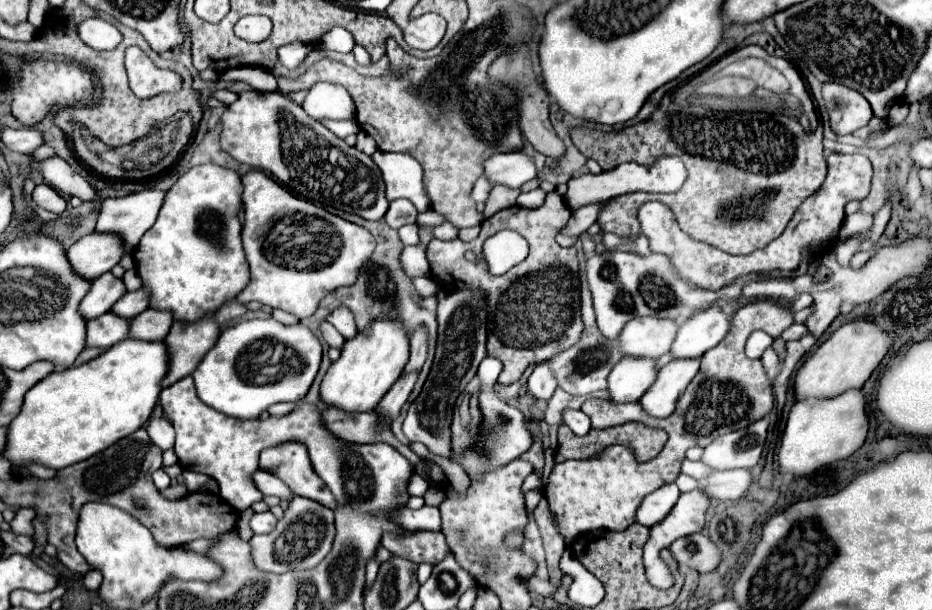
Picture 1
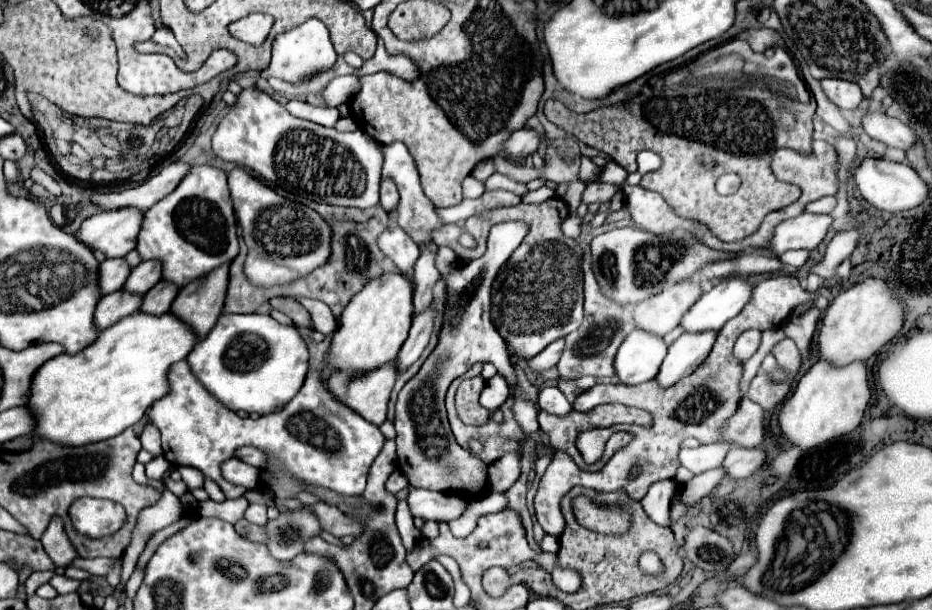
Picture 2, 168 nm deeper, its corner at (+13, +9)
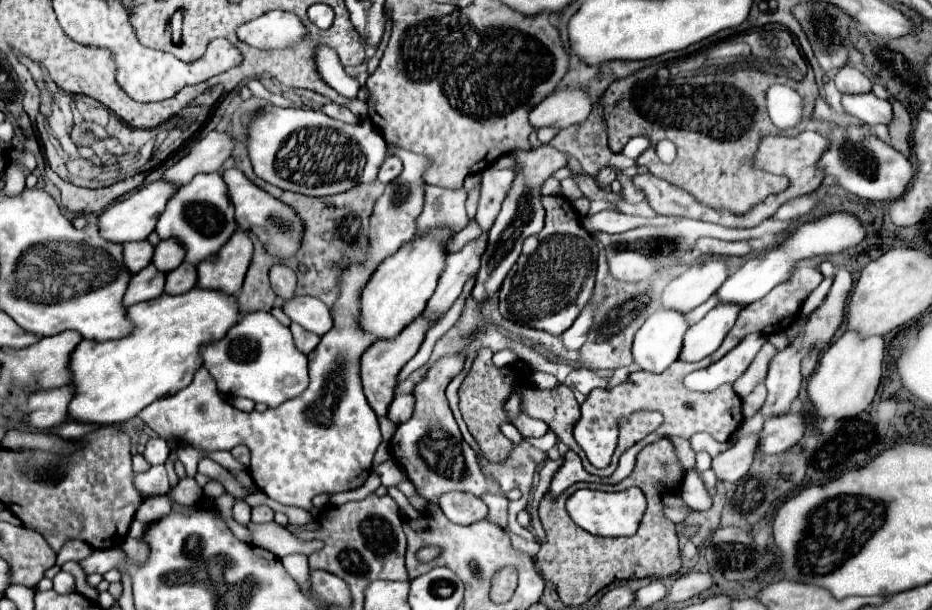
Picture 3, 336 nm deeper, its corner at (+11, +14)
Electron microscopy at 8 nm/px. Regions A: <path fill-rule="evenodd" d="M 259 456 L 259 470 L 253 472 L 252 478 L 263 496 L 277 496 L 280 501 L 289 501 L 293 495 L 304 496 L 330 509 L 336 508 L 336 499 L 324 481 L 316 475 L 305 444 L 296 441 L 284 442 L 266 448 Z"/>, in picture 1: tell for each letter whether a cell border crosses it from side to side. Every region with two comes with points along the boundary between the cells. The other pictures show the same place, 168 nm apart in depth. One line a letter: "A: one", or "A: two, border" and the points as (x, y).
A: two, border (259, 469), (275, 475), (293, 494)

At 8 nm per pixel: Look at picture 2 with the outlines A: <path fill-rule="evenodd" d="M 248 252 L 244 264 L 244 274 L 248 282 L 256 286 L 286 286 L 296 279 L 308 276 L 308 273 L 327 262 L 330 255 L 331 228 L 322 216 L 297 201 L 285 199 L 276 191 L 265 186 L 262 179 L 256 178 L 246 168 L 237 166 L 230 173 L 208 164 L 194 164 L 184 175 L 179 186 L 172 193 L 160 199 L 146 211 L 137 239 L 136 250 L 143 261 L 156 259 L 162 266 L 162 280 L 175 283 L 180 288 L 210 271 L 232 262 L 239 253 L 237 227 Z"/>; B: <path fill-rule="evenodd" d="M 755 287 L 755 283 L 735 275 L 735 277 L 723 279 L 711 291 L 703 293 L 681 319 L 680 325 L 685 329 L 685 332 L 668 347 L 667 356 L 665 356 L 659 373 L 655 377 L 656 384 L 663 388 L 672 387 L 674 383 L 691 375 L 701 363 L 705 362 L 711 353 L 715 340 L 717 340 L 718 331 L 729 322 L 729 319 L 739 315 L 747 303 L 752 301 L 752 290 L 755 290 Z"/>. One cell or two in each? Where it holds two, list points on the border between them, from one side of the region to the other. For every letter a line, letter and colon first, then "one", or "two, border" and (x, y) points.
A: two, border (228, 174), (227, 187), (238, 225)
B: two, border (685, 332), (709, 329), (717, 332)

